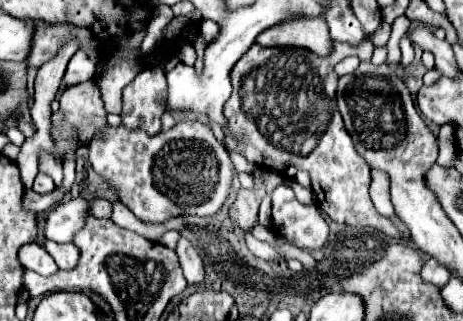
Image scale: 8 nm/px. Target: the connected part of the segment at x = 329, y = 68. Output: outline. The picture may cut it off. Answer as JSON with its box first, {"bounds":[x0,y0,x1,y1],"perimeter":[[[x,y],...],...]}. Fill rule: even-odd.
{"bounds":[223,38,401,238],"perimeter":[[[367,38],[359,46],[349,46],[345,42],[333,42],[333,50],[327,56],[319,56],[305,48],[293,48],[293,46],[281,46],[281,48],[265,48],[259,44],[253,44],[241,60],[231,70],[231,82],[233,82],[233,94],[223,106],[223,114],[227,120],[225,126],[225,146],[241,156],[245,156],[249,162],[253,162],[261,170],[277,172],[285,178],[293,178],[299,170],[307,170],[311,174],[313,192],[317,206],[339,224],[349,226],[371,226],[387,236],[401,238],[399,230],[393,226],[393,222],[381,214],[377,214],[371,198],[369,198],[369,184],[371,174],[369,166],[361,160],[361,156],[355,152],[353,140],[347,134],[343,126],[343,118],[337,112],[335,104],[335,90],[339,76],[335,74],[335,64],[341,62],[347,56],[359,56],[361,60],[369,60],[373,54],[373,42]],[[237,132],[245,132],[247,140],[245,146],[237,148],[235,136]]]}

